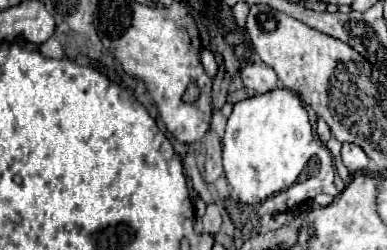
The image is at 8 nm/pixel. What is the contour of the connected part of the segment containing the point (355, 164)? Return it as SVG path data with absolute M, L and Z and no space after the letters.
M346 142L342 146L342 162L354 174L354 172L360 172L368 166L368 156L364 154L364 150L360 146Z

